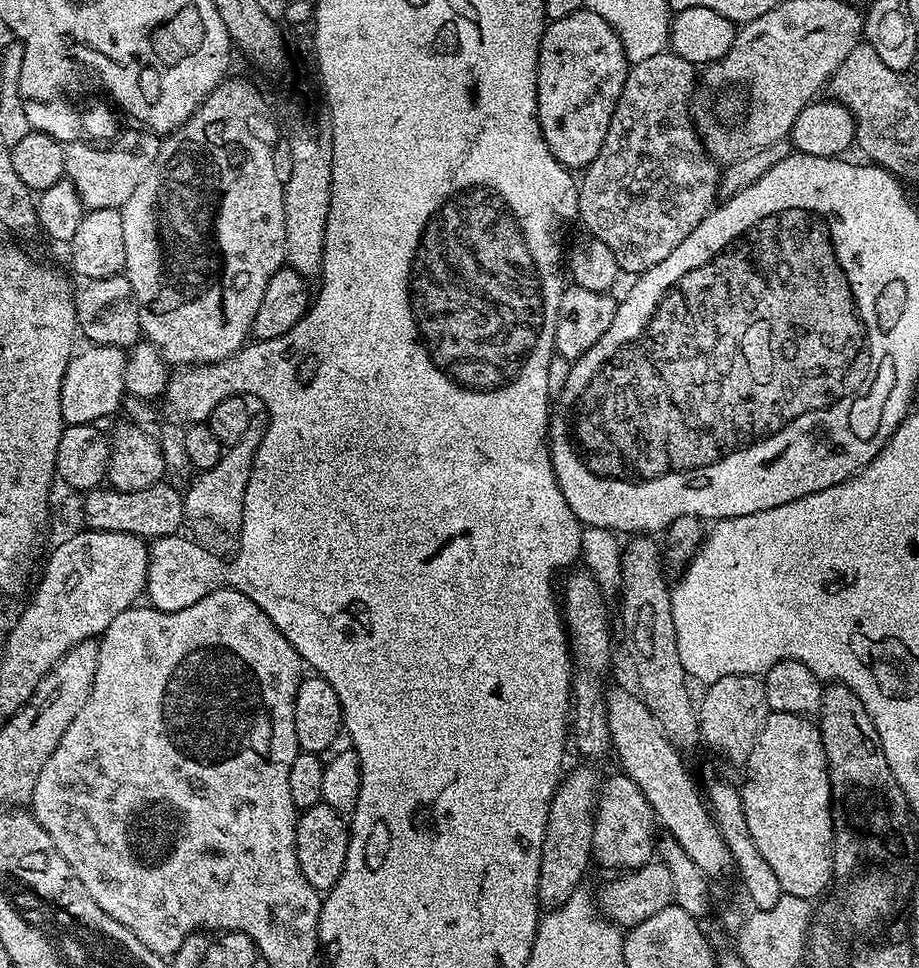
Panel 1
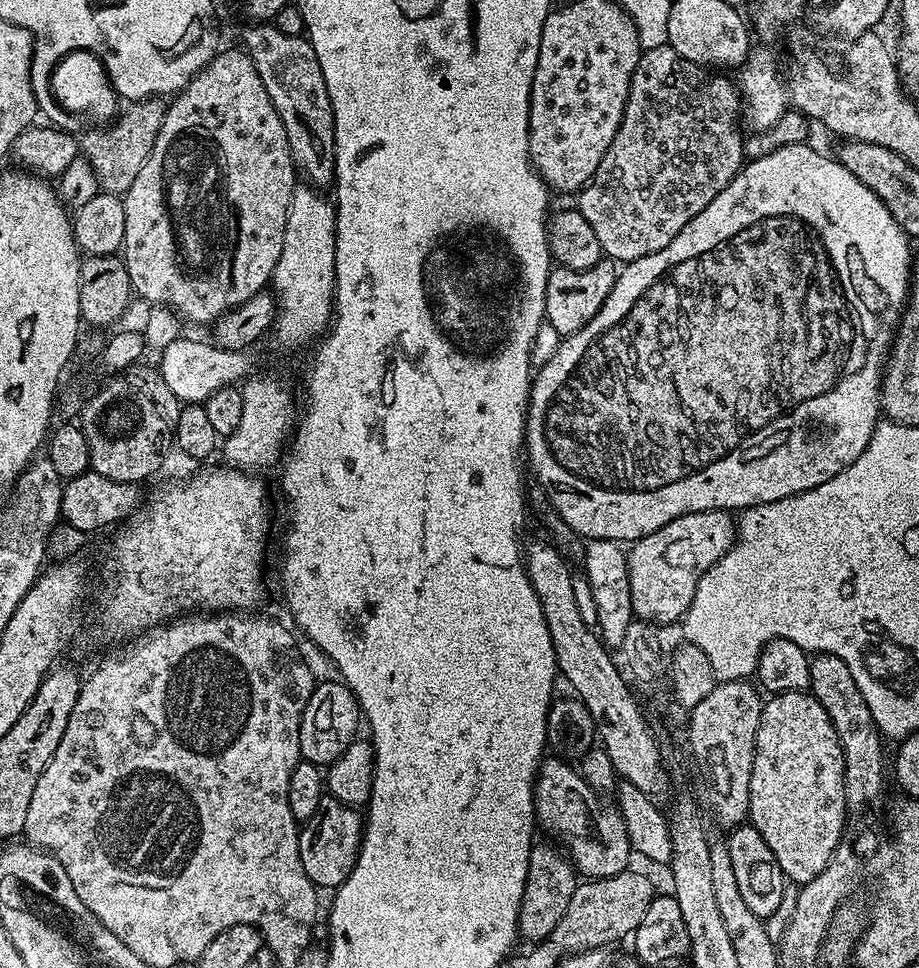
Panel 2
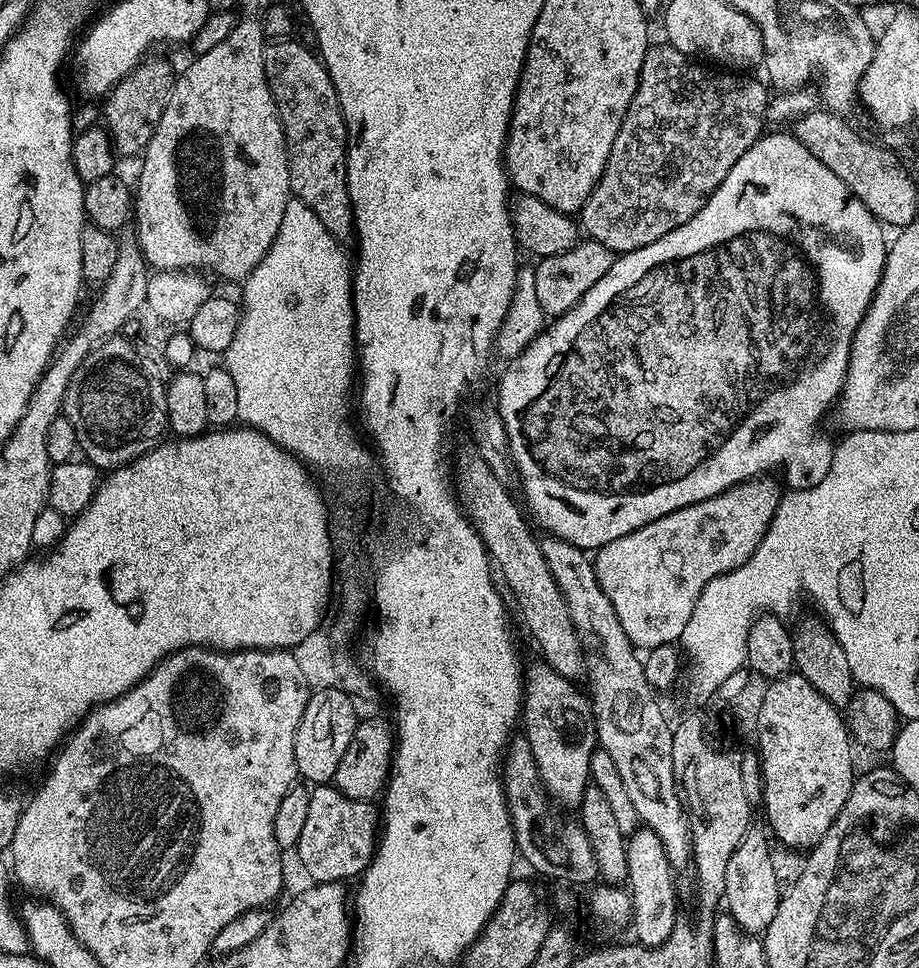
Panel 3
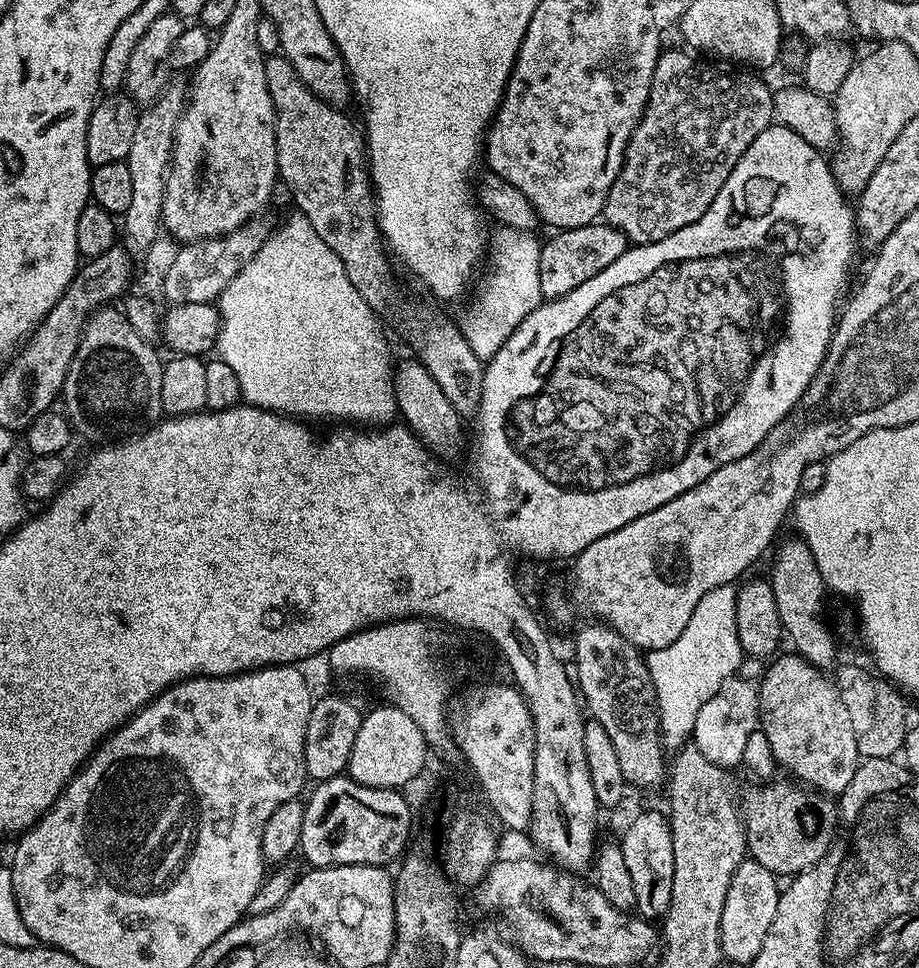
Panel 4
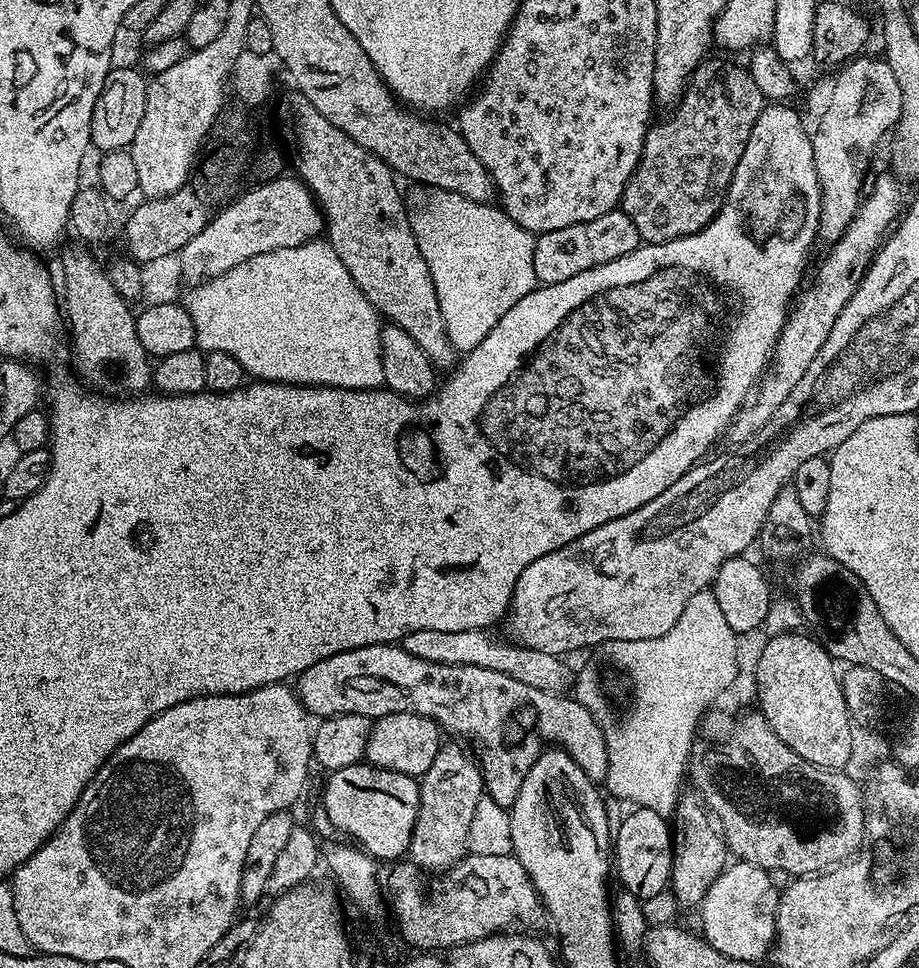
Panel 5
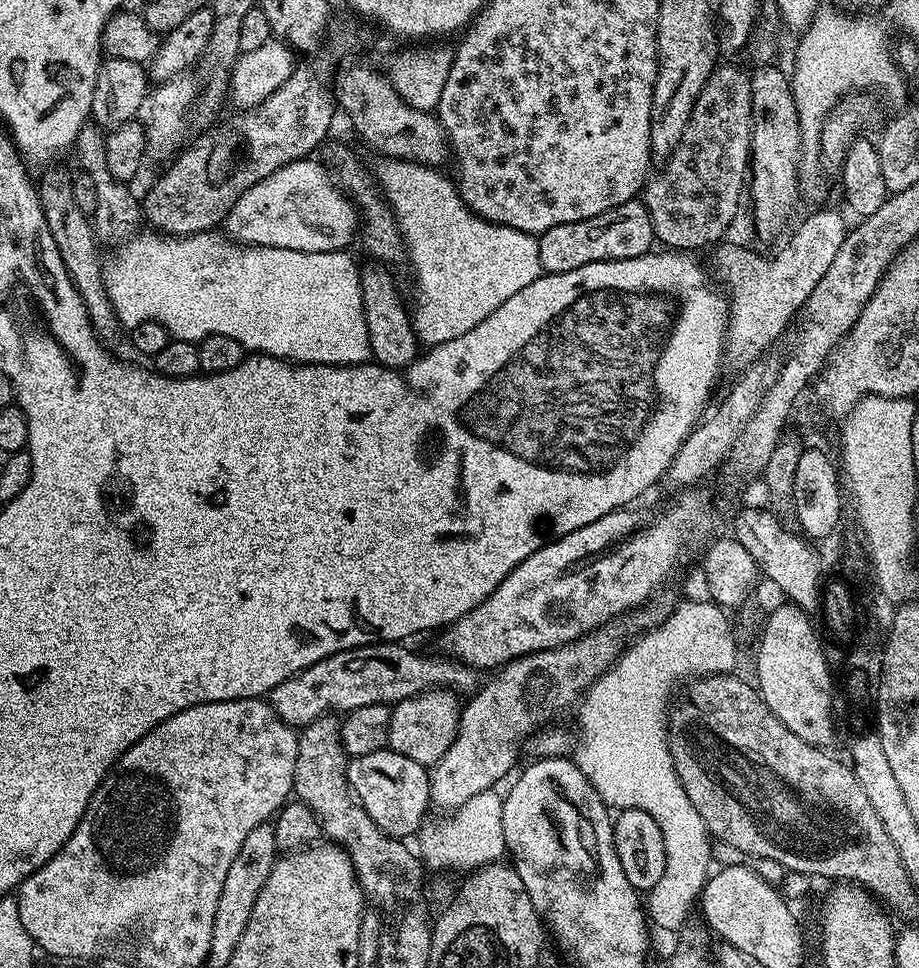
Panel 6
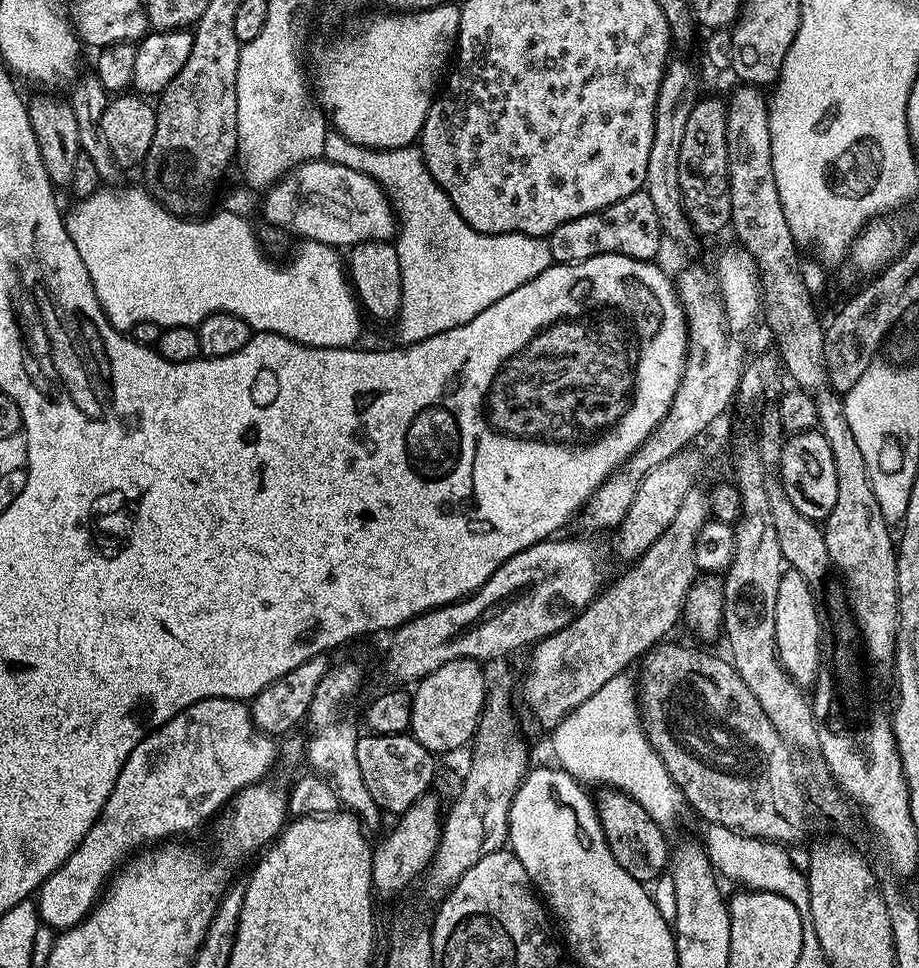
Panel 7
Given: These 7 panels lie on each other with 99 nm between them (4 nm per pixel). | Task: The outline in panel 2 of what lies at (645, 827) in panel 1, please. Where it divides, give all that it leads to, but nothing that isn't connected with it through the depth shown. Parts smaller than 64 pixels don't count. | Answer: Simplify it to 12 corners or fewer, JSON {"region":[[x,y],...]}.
{"region":[[541,760],[537,825],[581,877],[625,871],[619,811],[571,763]]}

